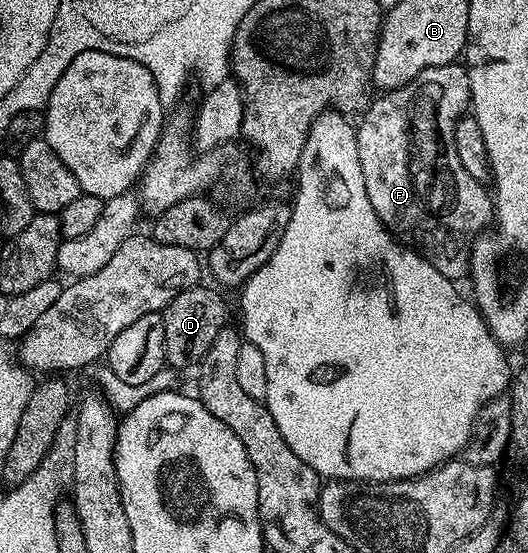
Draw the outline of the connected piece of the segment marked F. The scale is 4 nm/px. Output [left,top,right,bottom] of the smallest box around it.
[356,62,495,280]

